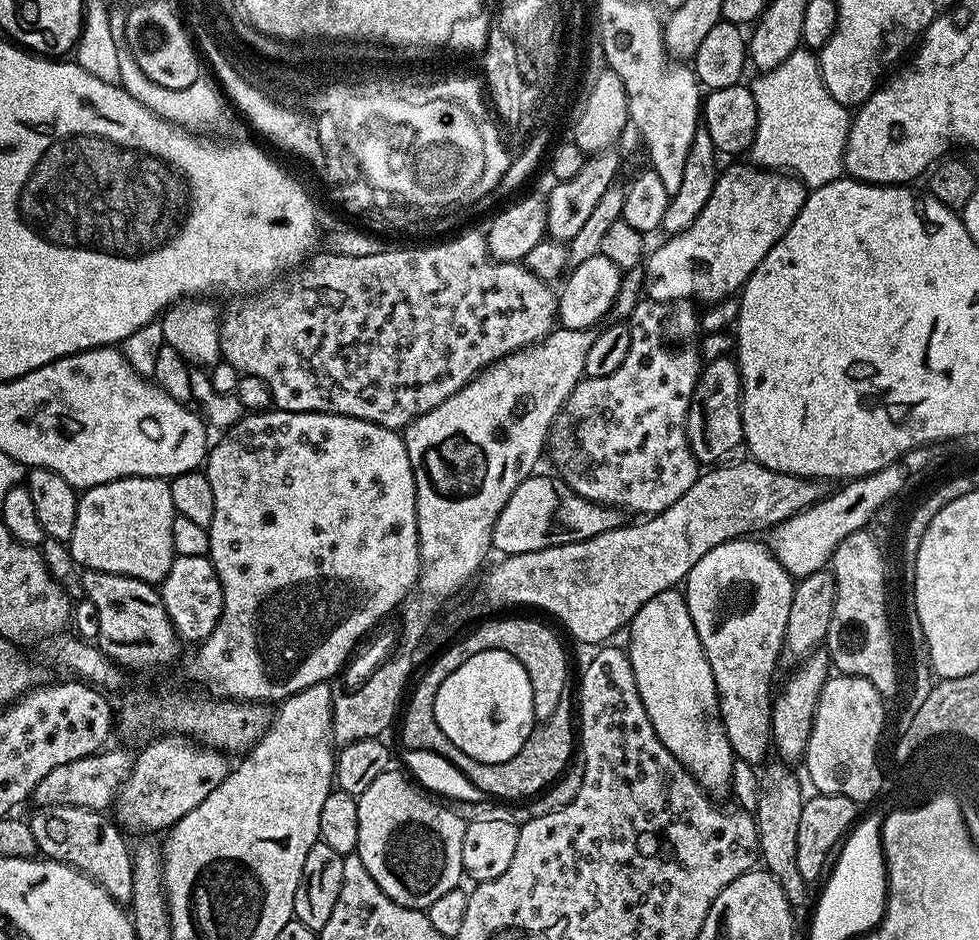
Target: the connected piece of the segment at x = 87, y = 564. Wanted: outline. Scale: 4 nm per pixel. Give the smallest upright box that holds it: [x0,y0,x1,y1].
[66,476,176,586]

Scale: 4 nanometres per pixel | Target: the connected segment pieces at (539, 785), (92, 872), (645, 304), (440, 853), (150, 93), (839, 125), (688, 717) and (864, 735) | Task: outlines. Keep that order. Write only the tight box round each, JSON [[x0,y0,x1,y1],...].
[[400,693,569,802],[30,804,134,906],[546,298,702,514],[355,770,465,910],[118,46,226,134],[750,46,852,189],[626,590,732,797],[802,675,885,806]]

